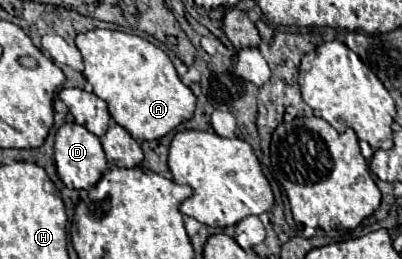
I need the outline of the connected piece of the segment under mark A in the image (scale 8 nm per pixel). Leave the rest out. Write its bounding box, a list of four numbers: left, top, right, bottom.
[75,28,195,140]

